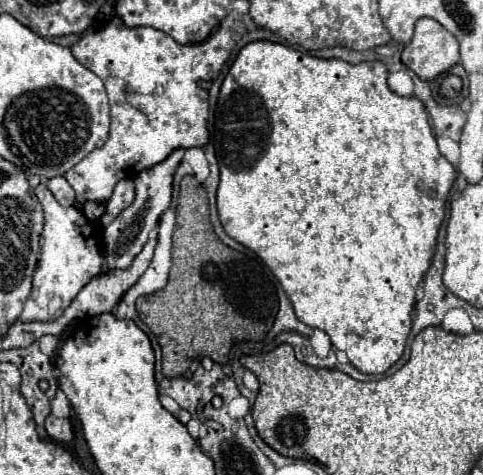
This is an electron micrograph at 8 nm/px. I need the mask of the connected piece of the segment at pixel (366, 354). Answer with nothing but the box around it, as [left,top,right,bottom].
[214,41,456,373]

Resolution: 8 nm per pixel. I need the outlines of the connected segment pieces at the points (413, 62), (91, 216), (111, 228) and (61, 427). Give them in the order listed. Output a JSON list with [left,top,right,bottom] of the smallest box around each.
[[402,19,460,81],[82,201,104,221],[104,149,184,269],[46,415,72,444]]

